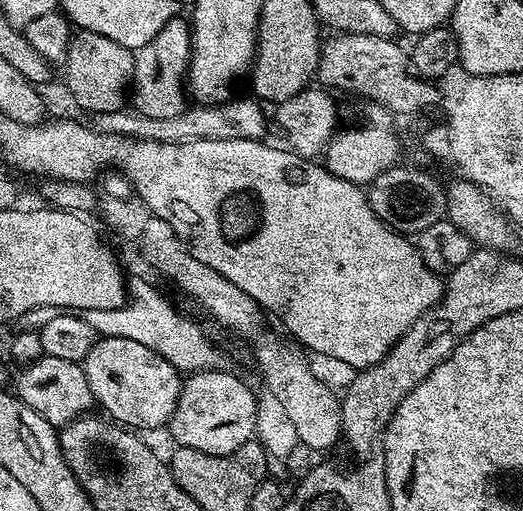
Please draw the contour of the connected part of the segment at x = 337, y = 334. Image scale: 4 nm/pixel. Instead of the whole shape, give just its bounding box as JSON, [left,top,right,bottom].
[72,131,445,370]

